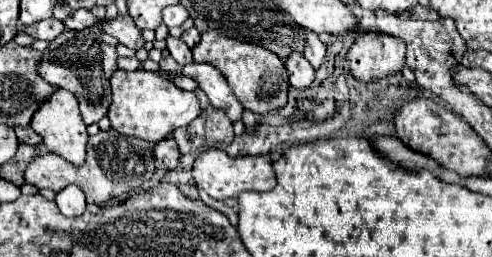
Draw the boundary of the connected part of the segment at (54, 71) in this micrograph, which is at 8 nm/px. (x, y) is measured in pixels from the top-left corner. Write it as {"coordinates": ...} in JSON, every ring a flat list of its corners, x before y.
{"coordinates":[[96,28,88,30,66,30,62,36,50,42,48,52,66,52,64,56,56,56,52,60,42,60,38,70,42,70,42,78,46,82,56,84,60,88,70,90,74,96,78,96,80,112,86,124,94,124,100,118,108,114,108,106,112,102,110,98,110,76,118,70,116,66,116,48,108,46,106,42,100,42,100,32]]}

